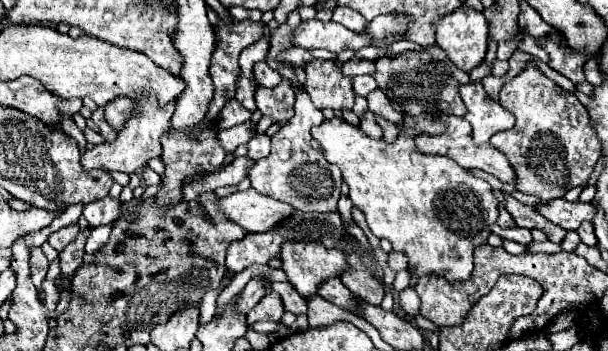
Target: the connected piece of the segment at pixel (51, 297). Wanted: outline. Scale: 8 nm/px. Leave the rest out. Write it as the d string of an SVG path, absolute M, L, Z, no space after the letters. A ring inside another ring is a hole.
M44 280L44 306L46 308L56 308L58 306L58 290L54 288L54 282Z

